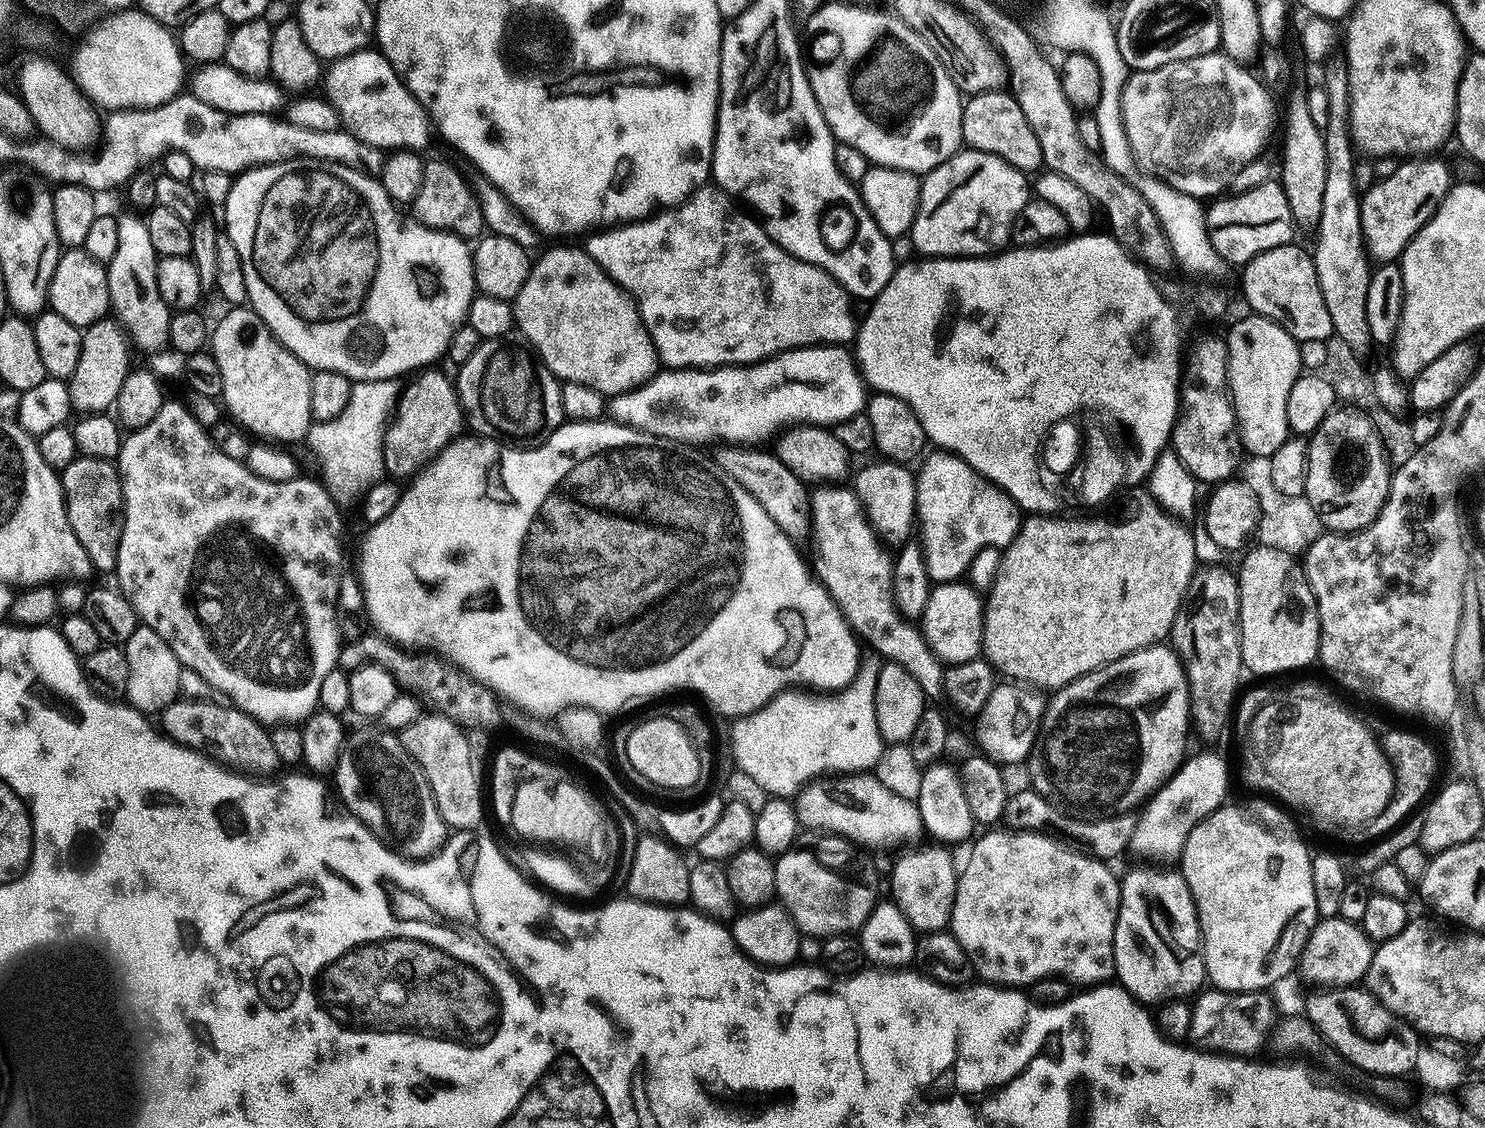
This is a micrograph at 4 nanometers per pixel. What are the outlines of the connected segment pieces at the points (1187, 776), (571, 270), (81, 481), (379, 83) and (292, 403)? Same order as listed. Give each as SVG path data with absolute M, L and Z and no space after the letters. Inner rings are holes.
M1200 752L1197 756L1192 756L1189 760L1185 759L1183 763L1148 797L1143 805L1142 811L1136 819L1134 834L1130 845L1131 851L1136 851L1140 856L1172 856L1179 857L1184 848L1186 838L1198 822L1206 819L1210 813L1225 803L1228 796L1228 783L1231 782L1234 772L1228 769L1228 760L1220 752Z
M552 248L537 260L535 257L526 282L514 301L514 324L518 332L520 328L521 334L529 340L527 343L534 349L539 363L543 367L545 364L558 379L568 380L564 382L587 388L593 393L601 392L605 398L620 396L656 375L656 347L646 326L640 322L640 312L632 297L601 270L598 262L591 260L587 252L576 248Z
M93 456L75 458L62 469L62 487L64 490L64 509L68 512L68 524L79 544L87 552L93 567L99 571L113 571L116 566L117 546L120 545L120 525L124 506L124 485L117 465L110 460L99 460Z
M348 60L348 122L356 128L358 138L371 148L403 150L423 153L423 148L434 136L434 125L428 111L414 98L414 94L394 69L388 72L390 62L383 60Z
M232 306L227 311L228 313L217 324L214 324L210 332L210 355L218 362L218 370L222 374L222 386L224 387L222 404L227 415L229 412L240 423L237 425L253 437L263 438L268 442L303 441L314 423L310 410L312 377L308 365L273 336L259 314L253 312L251 307Z

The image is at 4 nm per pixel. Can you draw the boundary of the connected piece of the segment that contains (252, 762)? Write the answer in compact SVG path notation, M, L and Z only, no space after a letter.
M177 698L166 705L162 710L162 716L168 739L187 744L188 747L197 750L207 749L206 746L209 744L217 757L225 756L220 758L237 769L251 770L256 774L271 773L268 771L274 766L277 767L280 759L278 754L274 754L274 742L270 742L270 738L264 740L269 734L269 729L239 708L229 706L227 703L224 703L225 705L218 703L215 699Z

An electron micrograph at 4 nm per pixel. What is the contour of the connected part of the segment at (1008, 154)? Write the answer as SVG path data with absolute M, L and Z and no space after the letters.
M1008 90L969 95L960 110L960 125L963 143L969 149L1000 156L1007 164L1025 174L1032 174L1036 167L1039 169L1043 165L1038 137L1031 129L1015 97Z

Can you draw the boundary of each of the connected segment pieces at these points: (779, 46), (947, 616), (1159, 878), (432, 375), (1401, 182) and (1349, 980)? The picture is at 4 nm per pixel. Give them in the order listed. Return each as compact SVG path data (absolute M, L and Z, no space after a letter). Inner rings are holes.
M791 11L782 16L774 16L766 28L762 28L762 32L758 34L758 38L752 42L752 44L746 44L746 72L738 72L742 70L740 66L734 66L732 62L738 60L738 54L734 52L734 56L728 56L726 54L726 48L728 48L728 40L721 35L720 37L720 95L718 97L718 107L716 109L716 133L720 136L720 148L712 145L712 170L710 173L711 179L714 180L720 176L720 180L724 180L724 184L728 184L725 192L732 188L732 191L728 193L733 198L739 198L742 200L748 196L748 199L744 201L745 205L756 207L761 212L759 215L763 217L763 225L768 236L778 246L782 246L786 249L791 256L797 256L800 260L805 260L808 264L818 266L824 272L830 273L839 284L846 289L848 295L853 298L859 298L861 296L865 302L871 302L876 299L876 295L881 292L890 282L892 273L894 271L894 261L892 259L892 242L889 236L882 234L882 230L874 222L874 218L866 210L863 200L860 199L860 193L854 187L853 182L839 172L838 166L835 164L835 146L837 141L834 139L832 131L828 128L828 123L824 121L824 115L820 113L819 108L816 107L816 99L811 90L805 91L808 88L808 77L804 74L804 61L802 59L802 44L798 39L798 28L792 25L794 20L793 13ZM805 91L804 96L792 96L795 92Z
M953 582L933 587L922 613L922 631L932 652L945 665L961 664L981 655L984 647L984 606L981 593L971 583Z
M1175 867L1132 868L1122 876L1120 909L1116 912L1116 929L1112 945L1116 963L1114 976L1119 987L1125 988L1135 1000L1145 1006L1159 1006L1168 1000L1183 1000L1199 993L1205 987L1200 915L1190 886L1184 881L1184 875Z
M420 370L407 381L404 393L384 430L384 471L389 477L412 478L427 468L448 444L465 431L466 417L456 394L456 385L444 372Z
M1424 154L1419 158L1408 158L1403 164L1397 163L1396 176L1392 180L1387 180L1383 175L1373 182L1367 190L1360 196L1360 230L1364 237L1367 251L1373 257L1376 256L1380 262L1392 262L1400 258L1404 252L1405 246L1415 234L1436 212L1436 208L1442 203L1447 195L1450 185L1454 178L1448 173L1448 168L1440 160L1435 160L1436 156Z
M1341 916L1320 918L1302 950L1298 972L1312 986L1356 986L1367 977L1375 953L1374 941L1357 921L1343 920Z

